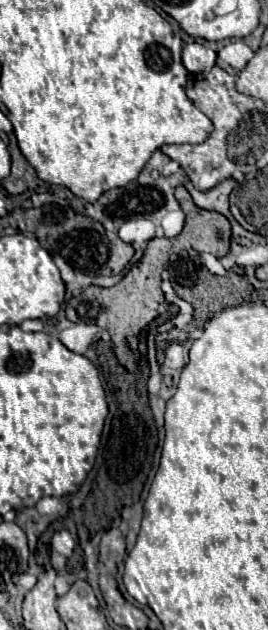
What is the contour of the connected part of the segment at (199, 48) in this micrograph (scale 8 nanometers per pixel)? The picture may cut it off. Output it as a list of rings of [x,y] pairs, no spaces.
[[[198,42],[186,44],[182,50],[182,62],[192,74],[206,74],[216,64],[216,52]]]

